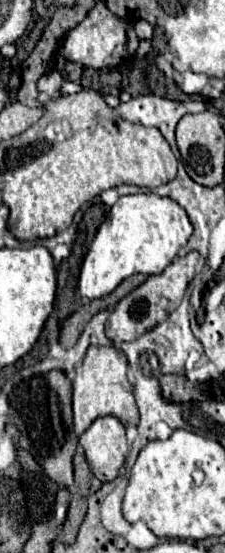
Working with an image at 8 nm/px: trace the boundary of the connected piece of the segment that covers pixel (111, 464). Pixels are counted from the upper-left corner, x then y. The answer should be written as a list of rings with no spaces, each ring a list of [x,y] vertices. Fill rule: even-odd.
[[[117,417],[97,419],[81,437],[81,447],[91,465],[93,475],[101,483],[109,483],[119,475],[123,461],[129,453],[125,427]]]

